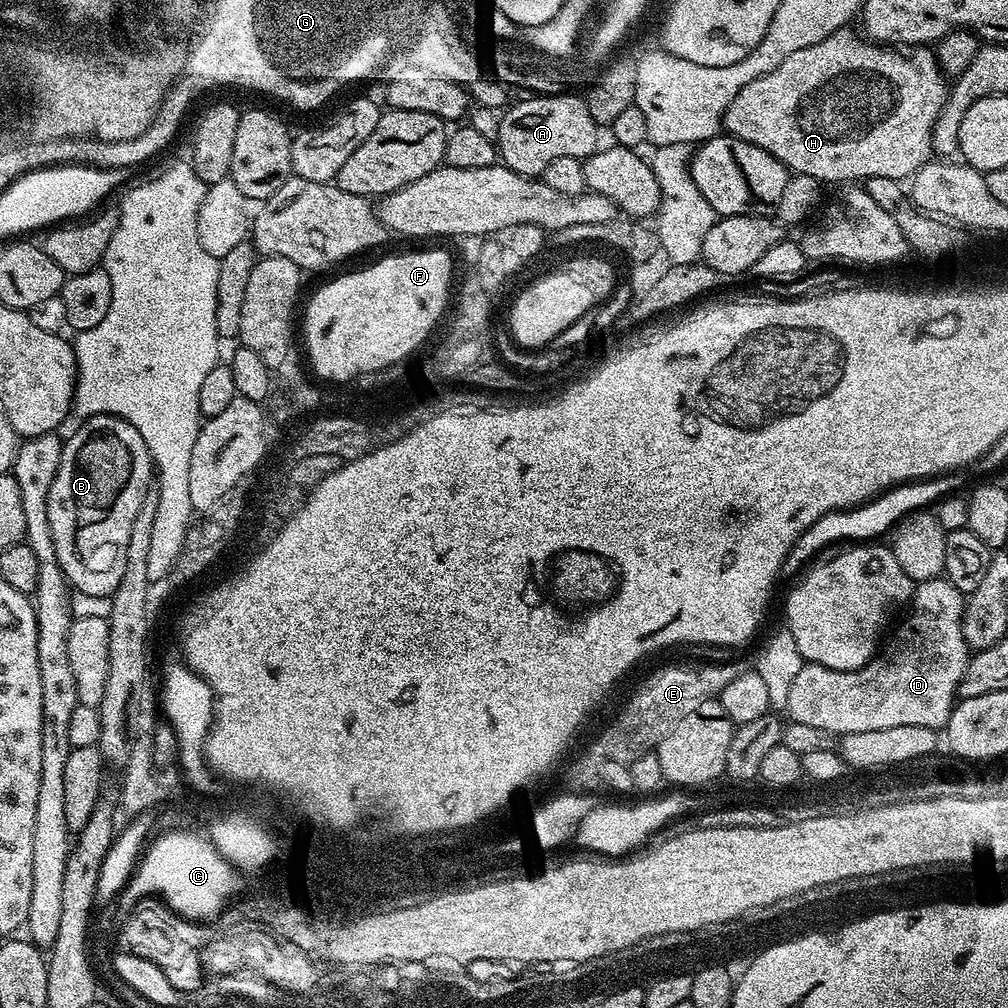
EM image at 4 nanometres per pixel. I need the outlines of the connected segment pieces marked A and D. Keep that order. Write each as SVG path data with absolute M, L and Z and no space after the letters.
M532 94L529 100L509 103L500 117L500 129L495 143L505 168L529 178L543 177L546 166L554 158L574 156L583 158L597 151L598 125L590 118L588 101L583 95Z
M946 578L922 580L915 585L908 617L896 633L877 651L866 667L843 672L805 662L790 685L787 715L805 726L818 726L833 734L886 730L890 726L924 726L943 729L958 700L962 674L968 665L970 647L963 638L965 593L959 592Z

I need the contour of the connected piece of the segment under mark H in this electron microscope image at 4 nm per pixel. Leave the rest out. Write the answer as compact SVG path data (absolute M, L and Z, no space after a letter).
M848 26L839 28L837 32L822 38L822 42L814 42L814 46L794 50L794 54L781 60L778 66L774 66L774 70L770 70L770 74L762 74L762 78L754 78L754 82L742 86L742 90L738 90L738 94L734 94L734 102L730 102L730 106L724 112L723 131L727 135L737 136L742 142L750 142L754 146L774 154L774 158L778 158L778 162L782 162L788 167L789 173L809 175L810 178L819 180L825 185L836 184L835 186L840 186L845 182L866 182L875 176L894 178L904 182L915 176L916 171L923 164L929 163L930 157L933 155L932 131L934 130L934 122L948 97L949 81L937 67L936 53L931 47L912 46L907 50L901 50L896 46L875 43L865 38L859 31L856 31L857 33L851 32L850 29L851 27Z

